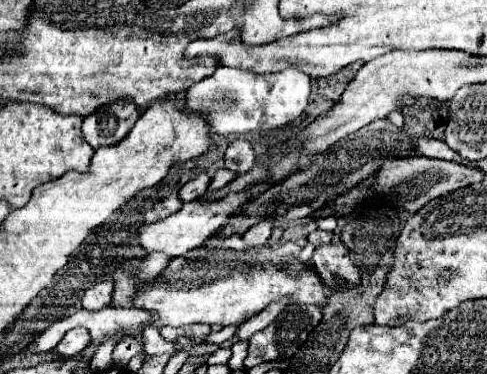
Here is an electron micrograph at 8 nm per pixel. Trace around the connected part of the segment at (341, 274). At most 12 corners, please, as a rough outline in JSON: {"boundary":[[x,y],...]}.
{"boundary":[[322,246],[312,262],[326,286],[342,278],[360,286],[344,248]]}

